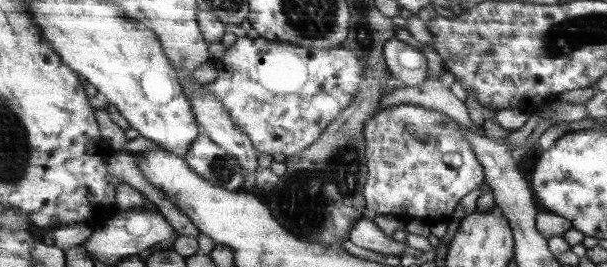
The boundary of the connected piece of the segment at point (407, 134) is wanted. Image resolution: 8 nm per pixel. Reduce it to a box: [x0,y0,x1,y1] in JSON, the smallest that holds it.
[364,105,486,222]

